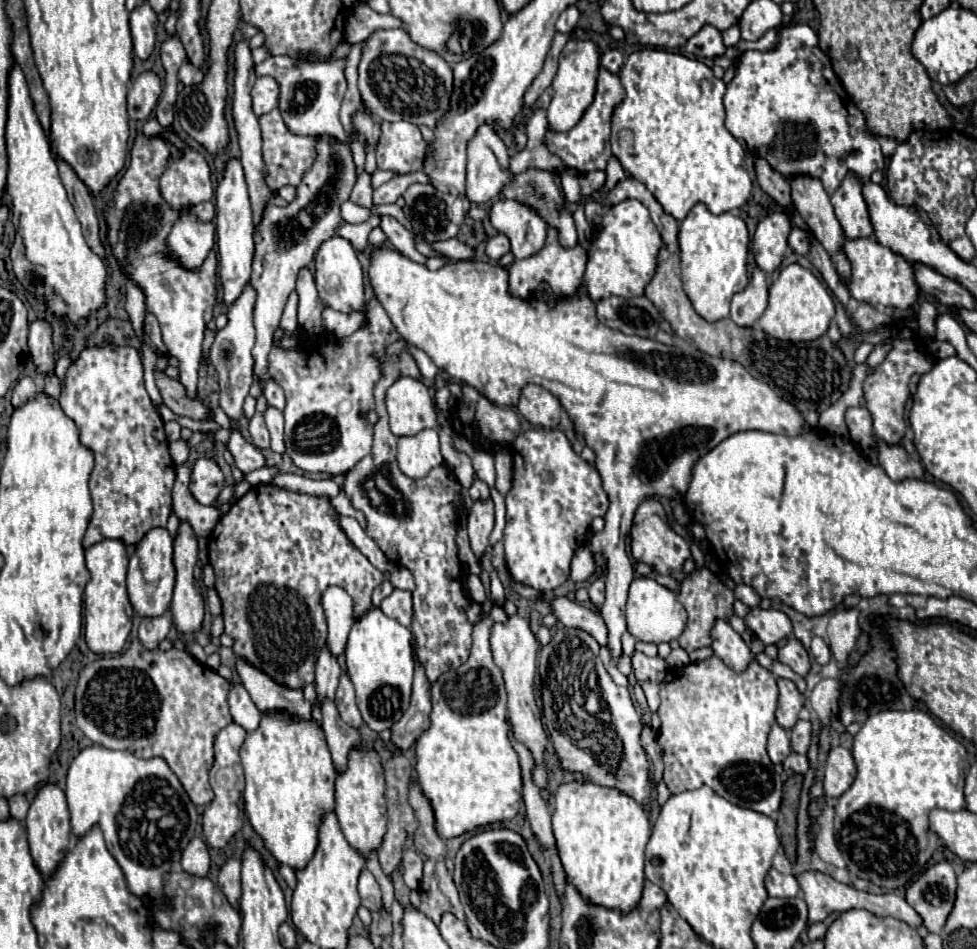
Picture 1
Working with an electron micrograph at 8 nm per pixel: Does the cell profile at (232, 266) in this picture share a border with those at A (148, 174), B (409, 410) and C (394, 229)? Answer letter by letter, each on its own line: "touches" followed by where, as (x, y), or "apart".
A: touches (216, 269)
B: apart
C: apart

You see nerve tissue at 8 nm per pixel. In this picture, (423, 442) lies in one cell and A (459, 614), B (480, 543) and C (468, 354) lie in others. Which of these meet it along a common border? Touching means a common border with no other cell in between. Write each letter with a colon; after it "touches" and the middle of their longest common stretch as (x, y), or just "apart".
A: touches (405, 474)
B: apart
C: apart

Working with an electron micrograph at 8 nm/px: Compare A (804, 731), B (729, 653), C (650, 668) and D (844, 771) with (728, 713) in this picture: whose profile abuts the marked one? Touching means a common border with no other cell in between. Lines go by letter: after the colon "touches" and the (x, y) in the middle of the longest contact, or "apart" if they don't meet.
A: apart
B: touches (729, 666)
C: touches (664, 676)
D: apart

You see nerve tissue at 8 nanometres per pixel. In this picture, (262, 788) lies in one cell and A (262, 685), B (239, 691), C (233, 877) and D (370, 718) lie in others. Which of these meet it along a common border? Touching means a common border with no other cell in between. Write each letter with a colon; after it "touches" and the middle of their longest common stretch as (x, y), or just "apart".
A: touches (288, 713)
B: touches (258, 725)
C: apart
D: apart

